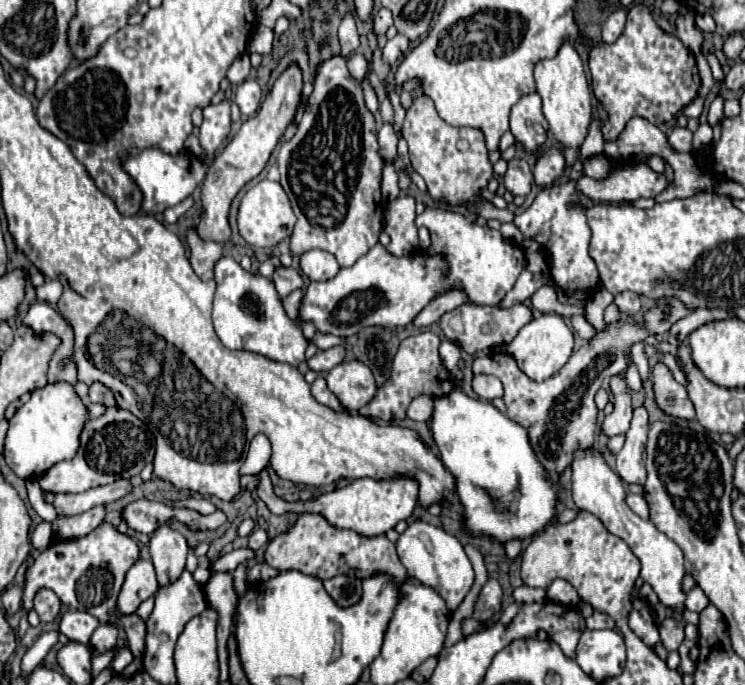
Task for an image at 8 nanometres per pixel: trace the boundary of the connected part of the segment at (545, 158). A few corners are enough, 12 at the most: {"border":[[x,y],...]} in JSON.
{"border":[[550,148],[536,162],[538,188],[552,186],[564,174],[564,156]]}

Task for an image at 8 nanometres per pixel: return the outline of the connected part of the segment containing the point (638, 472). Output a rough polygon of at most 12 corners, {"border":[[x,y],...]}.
{"border":[[634,408],[616,472],[626,484],[646,482],[646,408]]}

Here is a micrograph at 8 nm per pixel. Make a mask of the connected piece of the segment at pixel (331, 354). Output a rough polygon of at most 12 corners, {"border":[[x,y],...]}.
{"border":[[344,348],[318,350],[308,366],[328,372],[344,360]]}

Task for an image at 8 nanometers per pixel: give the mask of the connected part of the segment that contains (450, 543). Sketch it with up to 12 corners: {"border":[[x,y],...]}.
{"border":[[426,522],[396,542],[408,576],[452,612],[474,584],[462,544]]}

